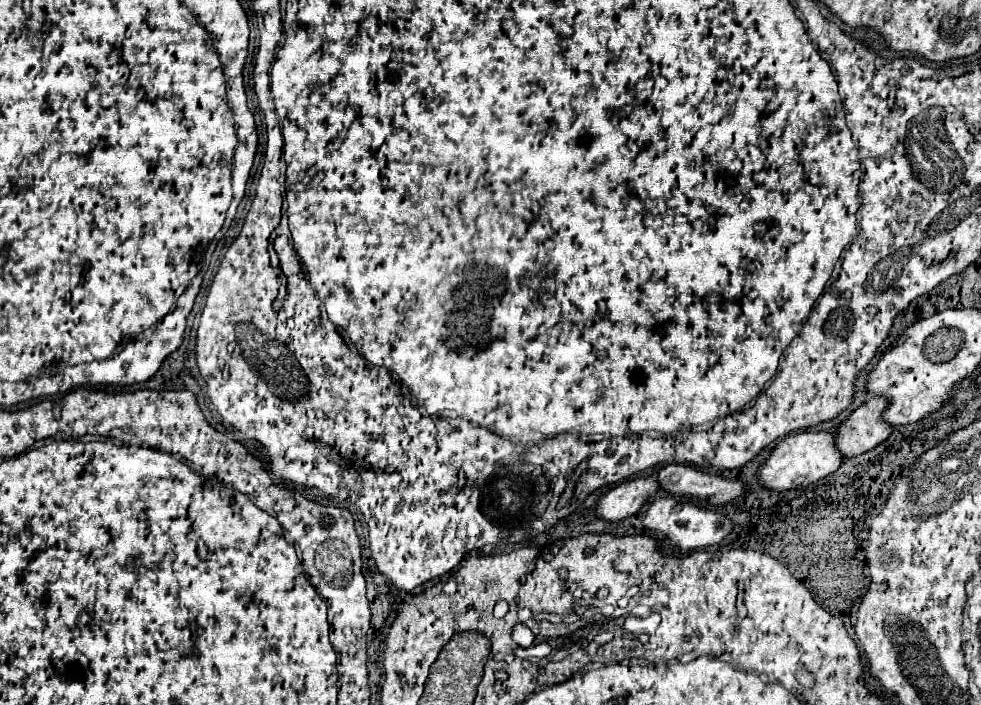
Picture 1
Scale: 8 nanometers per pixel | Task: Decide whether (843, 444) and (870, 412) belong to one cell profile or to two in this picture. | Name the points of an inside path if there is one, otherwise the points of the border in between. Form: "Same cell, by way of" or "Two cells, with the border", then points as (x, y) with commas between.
Same cell, by way of (861, 432)

